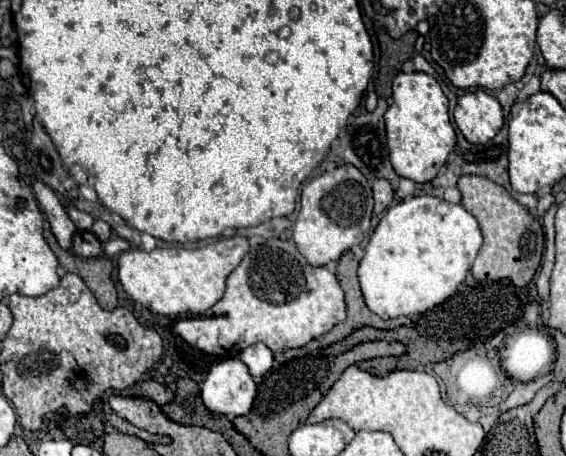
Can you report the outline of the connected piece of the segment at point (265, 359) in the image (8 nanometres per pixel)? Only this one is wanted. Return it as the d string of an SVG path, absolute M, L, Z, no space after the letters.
M252 344L244 348L238 358L250 368L252 376L264 376L266 372L270 372L274 362L274 354L266 344Z

